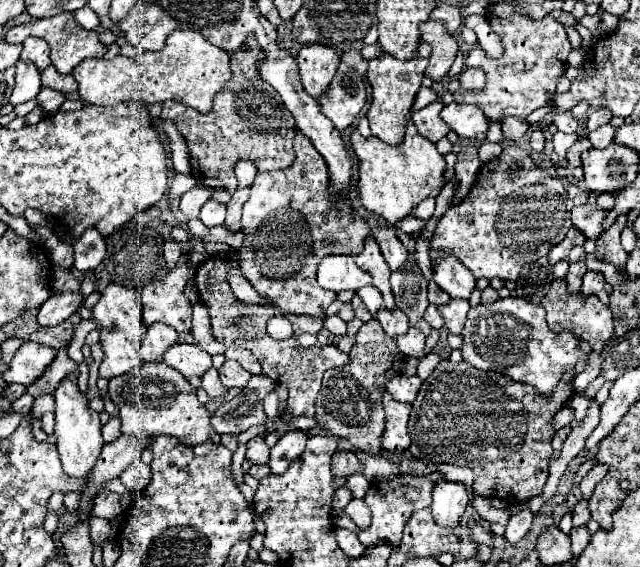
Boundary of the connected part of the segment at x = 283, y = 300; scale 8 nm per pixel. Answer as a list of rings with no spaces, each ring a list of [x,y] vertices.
[[[298,132],[294,138],[294,150],[296,160],[290,168],[258,174],[254,180],[250,198],[242,210],[240,230],[244,234],[244,244],[238,250],[240,270],[244,278],[256,288],[256,292],[260,292],[260,296],[268,296],[268,300],[272,300],[272,306],[278,306],[288,314],[324,318],[328,306],[336,300],[336,292],[328,292],[316,286],[316,266],[328,254],[356,254],[356,250],[360,252],[364,238],[370,234],[370,226],[354,208],[336,208],[328,192],[330,176],[326,160],[302,132]]]

